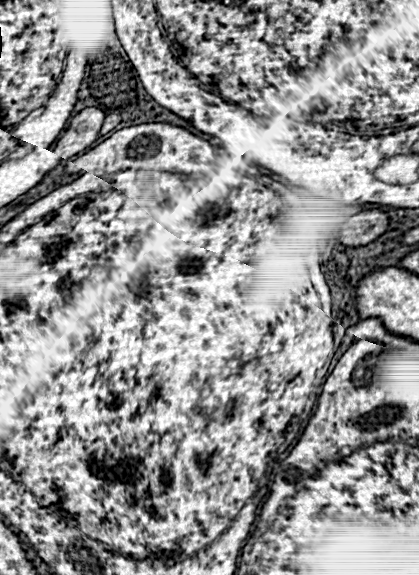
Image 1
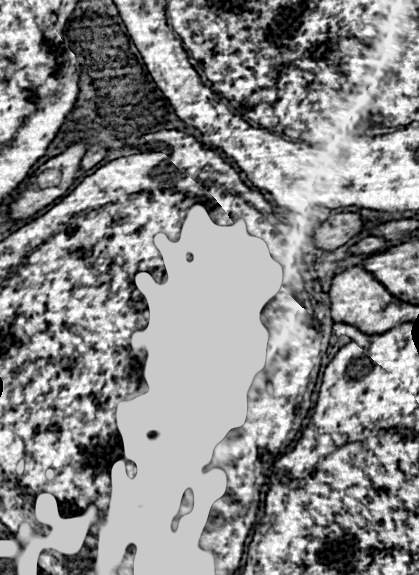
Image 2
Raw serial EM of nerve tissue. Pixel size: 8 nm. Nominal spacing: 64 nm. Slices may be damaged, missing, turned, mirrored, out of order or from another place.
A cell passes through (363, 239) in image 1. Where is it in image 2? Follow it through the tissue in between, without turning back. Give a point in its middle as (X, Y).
(341, 228)

